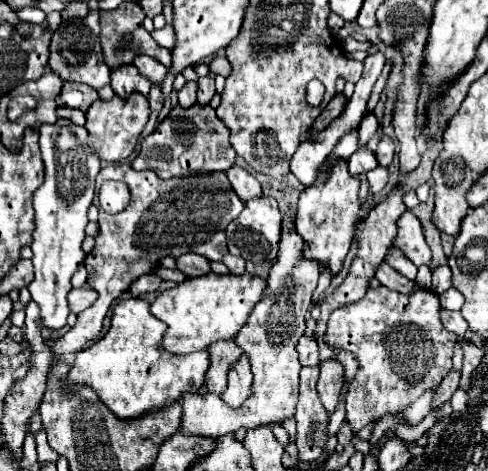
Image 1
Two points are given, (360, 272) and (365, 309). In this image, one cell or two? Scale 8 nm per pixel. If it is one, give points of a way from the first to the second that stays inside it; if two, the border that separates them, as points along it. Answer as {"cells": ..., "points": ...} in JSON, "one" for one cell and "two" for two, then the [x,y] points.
{"cells":"two","points":[[324,339],[330,314],[334,310],[342,308],[342,306],[359,302],[371,287]]}

